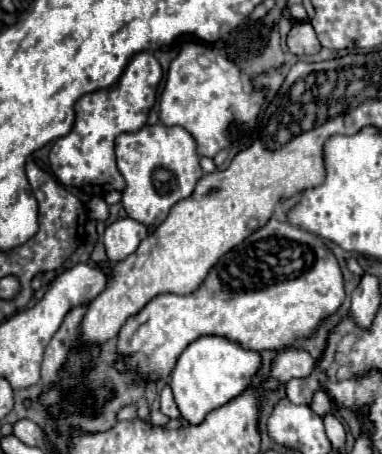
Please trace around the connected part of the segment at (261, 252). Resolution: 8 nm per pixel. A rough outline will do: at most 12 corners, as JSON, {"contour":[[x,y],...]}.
{"contour":[[269,219],[189,295],[119,333],[119,371],[167,377],[221,335],[281,351],[345,299],[317,235]]}

